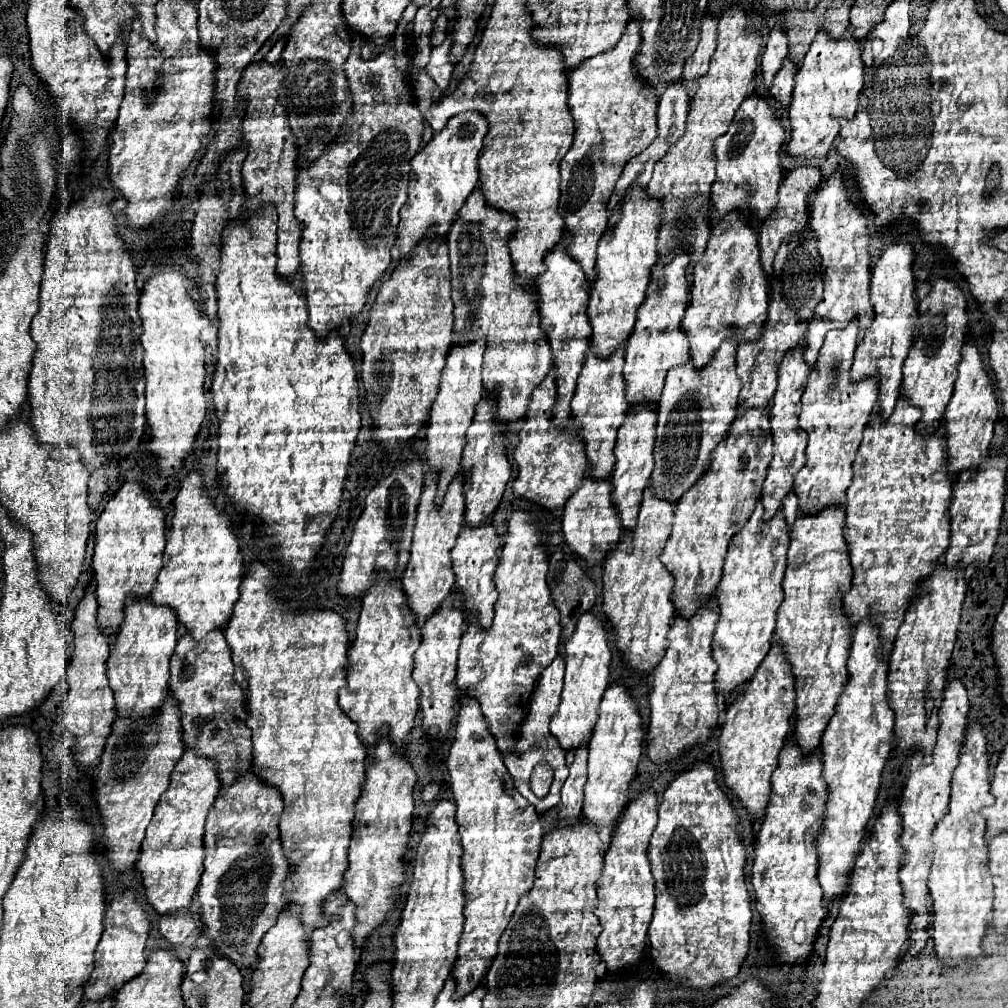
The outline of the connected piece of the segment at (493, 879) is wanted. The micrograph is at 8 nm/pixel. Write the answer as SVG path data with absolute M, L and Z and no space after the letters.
M464 699L460 703L456 735L448 755L448 771L450 771L452 791L454 791L454 799L458 807L456 821L460 827L462 849L464 849L462 851L462 875L464 875L462 891L466 897L464 931L458 941L458 959L454 967L454 981L458 985L456 995L462 997L464 993L470 993L472 989L476 989L476 985L484 981L494 957L498 955L498 941L504 929L508 927L508 923L512 921L512 913L518 905L518 899L532 889L534 869L536 869L544 831L542 831L542 821L536 809L532 809L532 805L528 805L528 801L524 801L524 797L516 793L512 777L500 757L500 751L496 749L494 737L490 735L486 727L486 719L476 699L472 701Z

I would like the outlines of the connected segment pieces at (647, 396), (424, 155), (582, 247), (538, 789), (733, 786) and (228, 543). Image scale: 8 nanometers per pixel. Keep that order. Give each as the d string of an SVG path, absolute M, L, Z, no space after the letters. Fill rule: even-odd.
M678 251L668 265L658 263L652 267L652 283L648 287L648 297L644 305L638 309L638 319L628 339L626 355L624 355L626 399L630 405L636 405L636 401L652 401L656 405L660 399L668 369L680 367L688 363L690 359L688 335L680 329L680 323L686 311L686 299L688 299L688 281L684 277L688 261L690 261L690 255L686 251ZM662 277L666 285L658 289L658 281Z
M476 111L458 113L448 121L448 125L434 135L434 139L416 153L414 161L410 163L410 183L408 183L408 201L400 211L400 225L398 225L398 243L392 249L392 269L400 259L410 257L412 249L428 237L430 229L438 227L434 237L430 239L432 253L436 253L436 245L448 235L452 221L456 221L456 213L462 209L464 201L478 185L478 153L482 149L482 139L488 131L486 119Z
M630 21L616 49L586 59L580 67L568 73L568 105L576 133L570 151L560 161L564 189L560 189L558 211L564 217L566 233L572 233L568 253L572 253L572 259L576 259L584 273L588 273L588 283L596 279L596 245L604 235L604 229L608 229L606 205L614 193L614 185L620 179L624 165L640 155L658 133L658 101L654 87L640 81L632 71L640 39L640 21Z
M542 762L535 767L530 777L530 787L538 797L544 797L550 791L550 785L554 779L551 767Z
M772 643L764 663L740 693L742 695L738 695L726 709L726 719L720 727L720 765L724 771L724 783L746 807L750 819L762 821L770 799L770 775L778 767L778 753L786 743L790 719L794 715L794 679L790 677L788 661L776 643Z
M190 473L176 497L176 511L170 527L170 537L164 551L164 567L150 591L154 605L170 607L192 639L206 637L214 629L224 629L230 621L234 603L240 597L244 575L238 539L230 519L214 507L200 473Z

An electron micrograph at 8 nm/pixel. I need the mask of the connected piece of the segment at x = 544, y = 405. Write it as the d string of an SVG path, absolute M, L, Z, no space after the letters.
M552 369L546 377L546 381L536 387L536 391L532 393L532 403L530 403L530 411L550 411L554 401L556 401L556 383L554 383L554 373L556 369Z

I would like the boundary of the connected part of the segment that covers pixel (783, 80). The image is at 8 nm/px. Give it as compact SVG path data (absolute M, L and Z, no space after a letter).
M784 59L782 69L776 73L774 77L774 85L770 89L770 95L782 105L788 107L790 105L790 97L792 97L792 89L794 89L794 75L796 75L796 67L792 63L792 59Z

